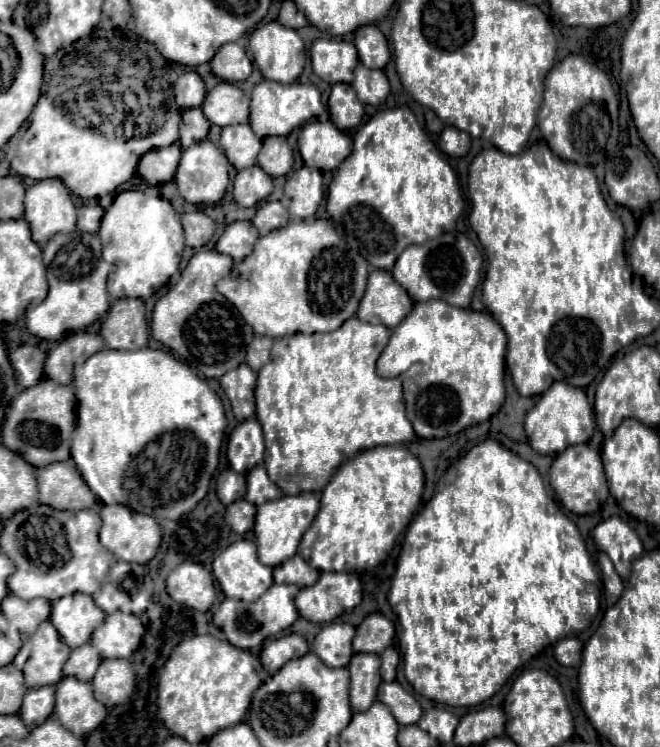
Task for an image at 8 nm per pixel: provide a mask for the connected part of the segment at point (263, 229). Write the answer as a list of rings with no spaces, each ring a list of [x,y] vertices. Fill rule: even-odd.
[[[265,201],[259,205],[257,215],[253,219],[253,225],[257,227],[259,235],[267,235],[273,229],[285,227],[289,223],[289,213],[285,211],[281,201]]]

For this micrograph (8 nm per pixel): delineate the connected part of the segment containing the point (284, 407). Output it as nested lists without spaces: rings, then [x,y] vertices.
[[[353,317],[353,319],[347,319],[337,331],[331,331],[331,333],[313,333],[313,335],[295,333],[291,337],[281,337],[281,339],[273,341],[271,361],[259,371],[259,377],[257,377],[255,401],[257,401],[257,421],[261,423],[263,435],[265,435],[265,469],[269,473],[269,479],[275,481],[285,495],[295,495],[295,493],[303,493],[303,491],[321,491],[325,487],[325,483],[329,481],[329,477],[333,475],[333,471],[363,449],[371,449],[377,445],[401,445],[401,443],[409,443],[415,439],[415,431],[413,431],[409,419],[405,417],[401,383],[397,379],[383,379],[375,373],[375,361],[379,359],[381,351],[389,343],[389,335],[391,335],[391,331],[385,325],[363,323],[357,317]]]

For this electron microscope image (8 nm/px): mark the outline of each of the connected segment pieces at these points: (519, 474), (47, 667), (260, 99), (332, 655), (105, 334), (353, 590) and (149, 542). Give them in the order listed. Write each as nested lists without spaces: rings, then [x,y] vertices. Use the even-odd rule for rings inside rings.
[[[487,439],[481,445],[475,445],[471,451],[467,451],[467,455],[463,455],[453,465],[453,469],[455,469],[457,477],[441,481],[437,497],[433,497],[423,507],[423,511],[411,521],[411,525],[405,533],[405,541],[403,541],[401,555],[396,563],[395,577],[391,581],[387,599],[389,599],[391,609],[395,609],[395,613],[397,613],[401,627],[399,649],[403,659],[403,671],[407,681],[413,685],[413,689],[419,695],[423,695],[431,701],[437,701],[441,705],[469,707],[469,705],[477,705],[477,703],[483,703],[489,697],[493,697],[519,665],[527,663],[533,655],[537,655],[547,645],[553,645],[555,641],[559,641],[571,633],[583,631],[591,623],[593,615],[597,613],[601,579],[599,579],[596,565],[591,563],[591,557],[589,557],[588,550],[585,549],[585,543],[583,543],[575,523],[571,523],[567,519],[567,515],[559,509],[559,505],[547,495],[543,479],[541,479],[539,471],[535,469],[535,465],[531,465],[529,461],[511,453],[509,449],[501,447],[497,441]]]
[[[45,621],[29,637],[29,643],[31,655],[23,667],[27,687],[55,685],[57,681],[61,681],[61,669],[71,649],[65,643],[61,643],[57,629],[49,621]]]
[[[261,81],[253,87],[249,125],[253,127],[253,133],[259,139],[269,137],[269,135],[289,135],[295,127],[307,123],[309,119],[321,113],[323,113],[321,93],[317,91],[315,85],[303,85],[303,83],[283,85],[277,81]]]
[[[331,623],[319,631],[313,641],[313,653],[329,667],[347,667],[353,655],[351,641],[355,627],[349,623]]]
[[[143,299],[113,301],[99,333],[109,349],[141,349],[147,347],[147,319]]]
[[[321,573],[319,581],[303,587],[295,599],[301,617],[313,623],[331,623],[361,603],[357,573]]]
[[[105,505],[101,509],[101,519],[103,527],[99,531],[99,541],[105,549],[109,549],[115,555],[115,559],[145,565],[155,557],[161,543],[161,527],[153,517],[131,511],[125,505]]]

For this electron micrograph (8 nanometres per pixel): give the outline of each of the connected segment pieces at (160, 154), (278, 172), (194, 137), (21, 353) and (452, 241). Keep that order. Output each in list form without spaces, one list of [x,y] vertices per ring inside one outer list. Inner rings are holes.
[[[173,143],[165,149],[153,149],[141,157],[137,173],[151,185],[167,183],[173,179],[179,159],[181,159],[179,143]]]
[[[285,137],[263,139],[263,147],[257,157],[257,165],[271,177],[287,175],[293,167],[293,151],[287,145]]]
[[[199,107],[195,109],[189,109],[189,111],[183,111],[183,123],[181,123],[181,147],[187,149],[189,145],[201,141],[207,137],[209,133],[209,127],[211,123],[205,119],[203,111]]]
[[[21,345],[9,353],[11,365],[17,375],[17,383],[21,387],[33,387],[41,381],[45,357],[47,357],[45,351],[31,345]]]
[[[443,233],[437,239],[431,239],[423,245],[409,245],[393,267],[393,277],[415,301],[445,299],[445,303],[455,307],[469,307],[473,291],[479,283],[483,257],[479,249],[463,233]]]

